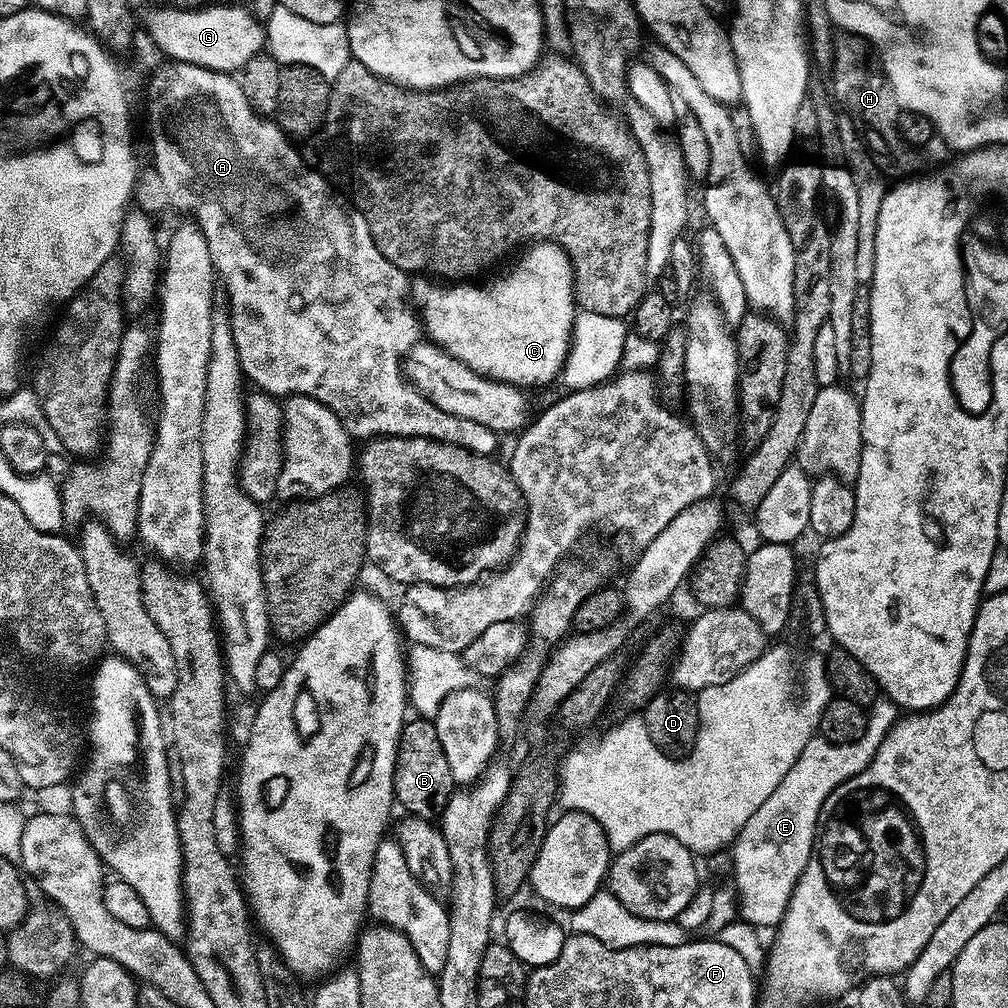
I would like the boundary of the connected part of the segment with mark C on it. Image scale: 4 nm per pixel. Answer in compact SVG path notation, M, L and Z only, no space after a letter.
M537 242L524 254L509 276L504 276L493 284L484 284L481 288L475 288L477 285L472 282L464 282L459 286L420 282L424 284L414 288L414 304L422 317L422 328L427 339L441 351L458 358L479 376L529 390L528 388L540 388L543 384L552 384L561 379L564 365L571 354L578 305L576 272L572 268L572 259L559 244Z

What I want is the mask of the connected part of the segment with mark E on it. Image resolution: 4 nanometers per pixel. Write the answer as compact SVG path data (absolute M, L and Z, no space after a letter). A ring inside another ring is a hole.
M882 694L875 700L874 706L868 709L866 733L862 738L850 744L834 744L824 737L814 737L800 755L794 769L790 770L790 774L784 778L772 797L750 818L732 848L732 874L738 888L739 915L743 921L762 930L779 927L784 920L785 910L788 909L793 892L806 866L812 860L822 806L838 785L856 777L872 764L878 750L881 749L882 742L889 736L890 730L899 719L900 709L897 704L889 696Z

